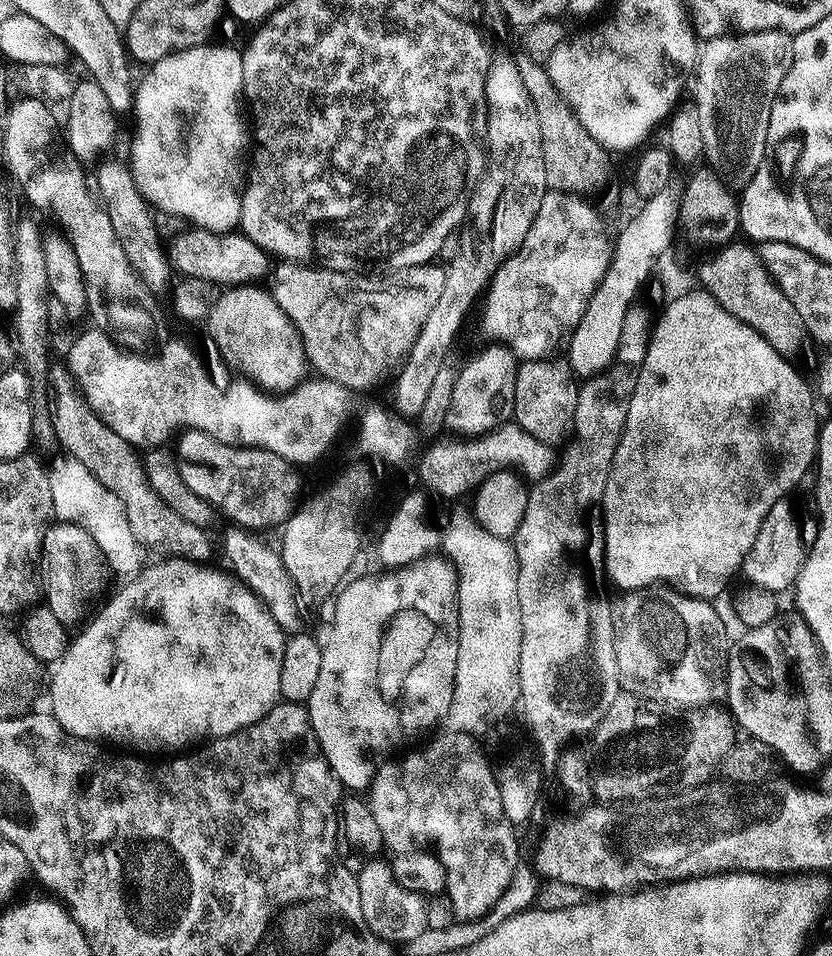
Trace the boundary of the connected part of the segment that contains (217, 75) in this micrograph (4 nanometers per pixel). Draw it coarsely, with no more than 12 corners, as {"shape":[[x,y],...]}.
{"shape":[[241,49],[173,51],[134,88],[157,213],[240,223]]}

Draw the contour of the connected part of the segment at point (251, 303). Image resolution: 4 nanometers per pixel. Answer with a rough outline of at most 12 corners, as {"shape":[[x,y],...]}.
{"shape":[[232,286],[208,336],[245,381],[305,381],[304,343],[275,295]]}

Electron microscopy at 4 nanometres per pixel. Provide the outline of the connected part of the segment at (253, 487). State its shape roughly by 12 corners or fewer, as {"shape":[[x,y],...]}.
{"shape":[[185,431],[182,482],[245,530],[283,526],[300,472],[264,449]]}

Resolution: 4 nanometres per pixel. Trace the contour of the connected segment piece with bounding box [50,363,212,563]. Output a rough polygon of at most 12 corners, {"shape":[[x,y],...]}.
{"shape":[[51,365],[55,441],[126,510],[145,553],[209,561],[207,531],[154,494],[141,453]]}

